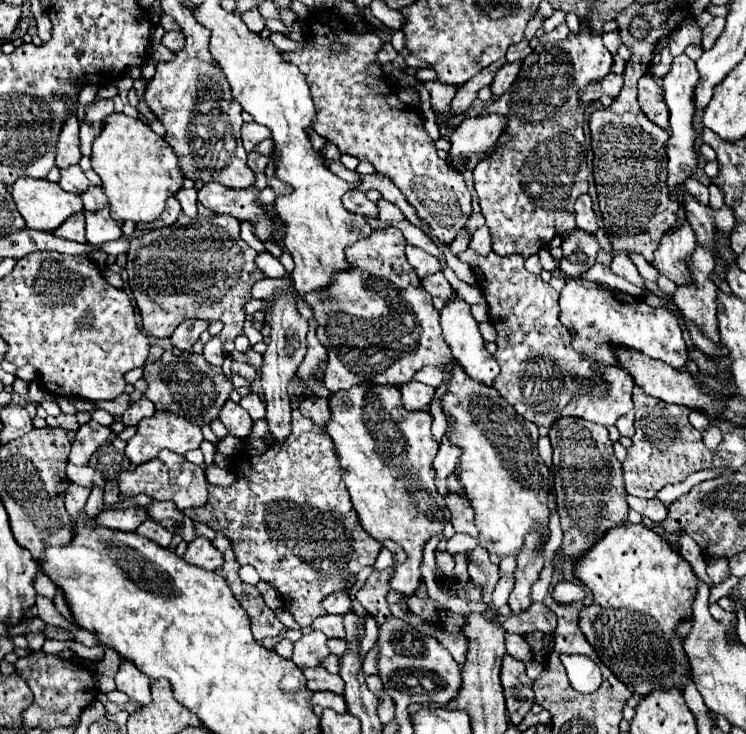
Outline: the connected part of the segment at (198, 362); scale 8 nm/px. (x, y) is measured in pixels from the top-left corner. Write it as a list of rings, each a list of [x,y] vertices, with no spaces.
[[[165,351],[157,363],[145,365],[143,369],[145,369],[143,377],[149,383],[145,397],[157,405],[155,409],[179,413],[199,427],[209,425],[213,419],[219,419],[221,407],[229,401],[229,395],[233,391],[233,383],[225,377],[223,369],[207,363],[203,355],[195,355],[195,353],[189,359],[181,359],[179,355]]]

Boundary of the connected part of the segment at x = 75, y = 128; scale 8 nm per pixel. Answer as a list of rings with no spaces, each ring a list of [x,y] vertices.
[[[71,113],[65,119],[65,125],[61,127],[61,135],[57,141],[57,151],[55,151],[55,165],[59,169],[65,169],[69,165],[77,165],[81,159],[79,151],[79,121],[77,115]]]

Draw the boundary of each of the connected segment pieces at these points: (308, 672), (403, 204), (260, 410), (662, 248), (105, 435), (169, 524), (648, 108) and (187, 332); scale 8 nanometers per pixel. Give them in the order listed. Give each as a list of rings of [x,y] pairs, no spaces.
[[[323,667],[305,669],[303,673],[307,677],[307,685],[309,685],[311,691],[333,691],[337,695],[343,695],[343,687],[341,687],[339,675],[333,675],[327,669],[323,669]]]
[[[375,173],[375,175],[363,175],[363,183],[359,185],[358,189],[367,192],[367,189],[371,189],[371,187],[375,187],[381,195],[383,195],[383,199],[387,199],[387,201],[391,201],[391,203],[395,203],[401,211],[403,211],[403,215],[407,217],[407,221],[409,223],[413,223],[413,225],[417,225],[423,233],[429,233],[429,227],[415,215],[415,209],[405,201],[405,195],[387,179],[387,177],[383,177],[383,175],[379,175],[379,173]]]
[[[251,393],[251,395],[243,397],[241,399],[241,405],[251,413],[253,419],[259,419],[259,417],[265,415],[265,403],[261,401],[261,397],[257,393]]]
[[[685,223],[685,227],[679,227],[677,231],[665,233],[655,251],[653,267],[661,275],[669,277],[675,285],[691,283],[687,261],[695,251],[695,243],[697,243],[697,239],[695,239],[689,223]]]
[[[89,421],[87,425],[81,425],[81,429],[75,435],[75,443],[69,453],[69,461],[73,465],[89,465],[91,455],[111,437],[111,429],[103,427],[95,421]]]
[[[151,501],[145,509],[147,509],[149,519],[153,519],[161,527],[165,527],[169,533],[181,535],[185,543],[191,543],[197,537],[195,523],[187,515],[177,511],[177,507],[173,507],[173,503],[169,503],[169,501]]]
[[[643,75],[639,79],[639,105],[655,125],[669,129],[669,111],[663,101],[663,89],[651,75]]]
[[[189,319],[189,321],[181,323],[181,327],[177,327],[175,333],[171,335],[173,347],[177,347],[181,351],[191,351],[191,347],[195,345],[195,341],[199,341],[199,335],[207,329],[207,325],[209,323],[197,321],[197,319]]]

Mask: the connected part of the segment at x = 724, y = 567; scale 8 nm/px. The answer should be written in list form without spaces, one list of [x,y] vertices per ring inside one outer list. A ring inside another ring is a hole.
[[[709,559],[707,561],[707,573],[711,577],[711,581],[717,585],[717,583],[723,583],[727,577],[729,577],[729,565],[727,565],[727,559]]]

